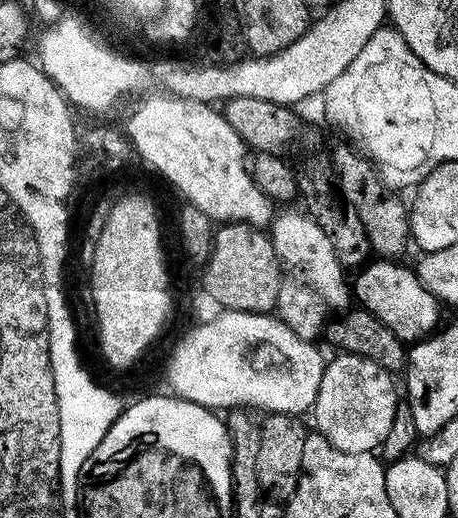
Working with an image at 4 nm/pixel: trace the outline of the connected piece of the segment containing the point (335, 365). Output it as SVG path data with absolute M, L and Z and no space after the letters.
M337 353L323 367L312 417L315 431L340 452L369 454L377 451L392 426L398 403L391 371L362 354Z

